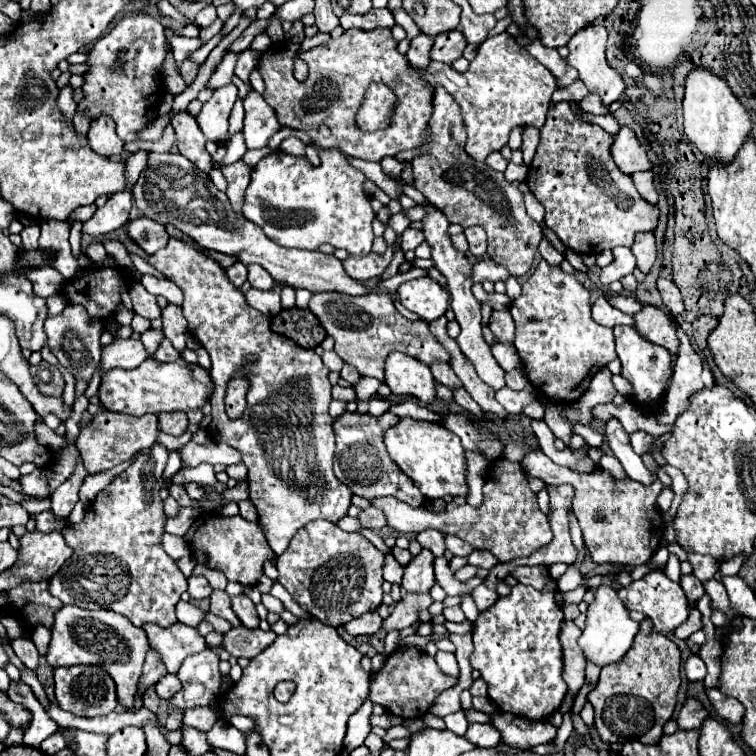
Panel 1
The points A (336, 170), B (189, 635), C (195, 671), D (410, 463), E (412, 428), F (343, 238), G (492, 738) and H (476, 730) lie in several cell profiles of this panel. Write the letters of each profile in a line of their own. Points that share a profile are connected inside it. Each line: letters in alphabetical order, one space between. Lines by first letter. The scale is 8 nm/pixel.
A F
B
C
D E
G H

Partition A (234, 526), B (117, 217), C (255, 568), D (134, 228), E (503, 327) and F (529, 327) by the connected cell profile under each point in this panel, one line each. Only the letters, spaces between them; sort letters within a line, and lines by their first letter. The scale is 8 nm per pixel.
A C
B
D
E
F

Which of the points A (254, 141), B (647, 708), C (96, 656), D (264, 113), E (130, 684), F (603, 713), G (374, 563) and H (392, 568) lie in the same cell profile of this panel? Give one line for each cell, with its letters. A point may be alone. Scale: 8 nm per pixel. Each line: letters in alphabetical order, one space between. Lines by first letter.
A D
B F
C E
G
H

